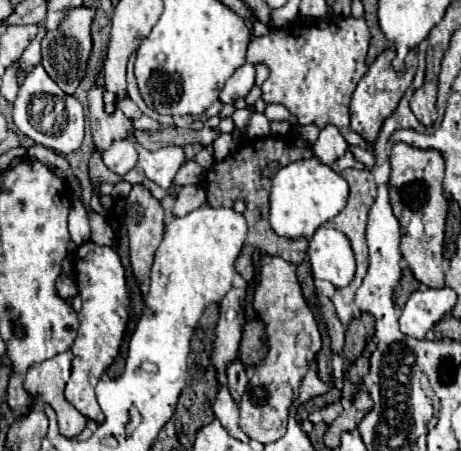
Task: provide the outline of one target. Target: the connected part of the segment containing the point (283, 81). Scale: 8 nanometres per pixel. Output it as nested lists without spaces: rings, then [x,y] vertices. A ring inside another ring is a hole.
[[[343,18],[327,28],[317,28],[317,26],[291,26],[291,28],[271,28],[269,34],[253,38],[249,42],[246,54],[246,62],[257,66],[265,64],[269,68],[269,78],[263,82],[261,92],[263,100],[267,104],[275,102],[285,106],[293,116],[297,116],[299,124],[315,124],[317,128],[325,128],[327,124],[337,126],[349,145],[359,146],[370,150],[368,145],[364,145],[364,139],[350,129],[349,104],[351,94],[357,86],[357,82],[363,78],[367,72],[367,48],[371,42],[371,34],[367,28],[365,18]]]

